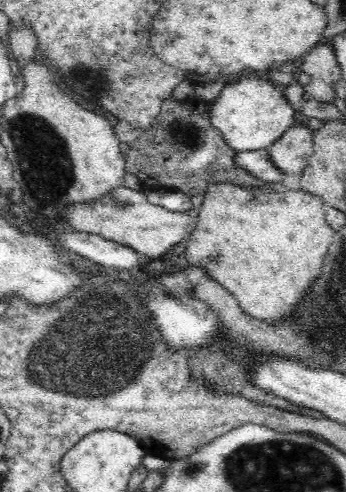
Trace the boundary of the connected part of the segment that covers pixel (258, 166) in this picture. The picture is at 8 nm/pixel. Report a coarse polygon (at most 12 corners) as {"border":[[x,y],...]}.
{"border":[[268,148],[237,152],[234,162],[264,182],[285,173]]}

